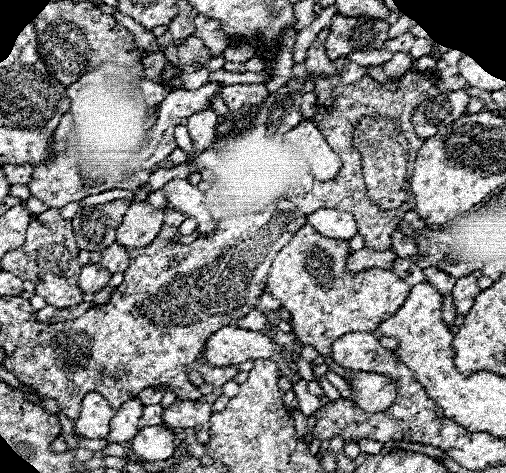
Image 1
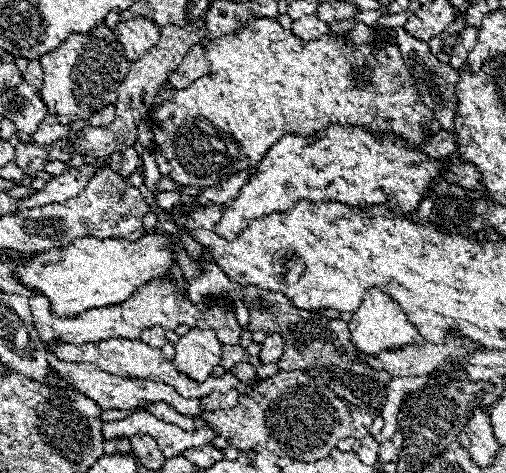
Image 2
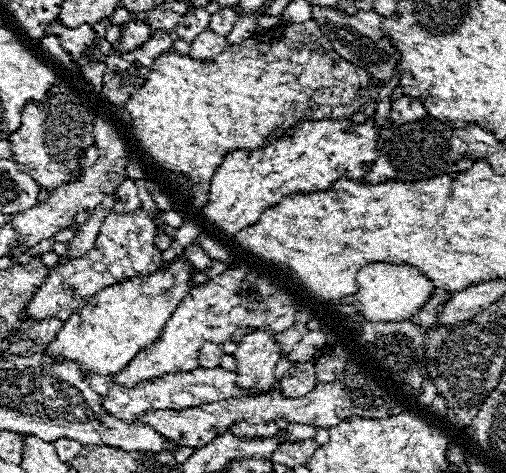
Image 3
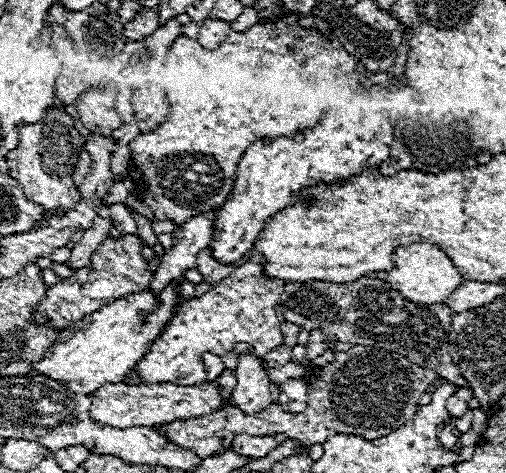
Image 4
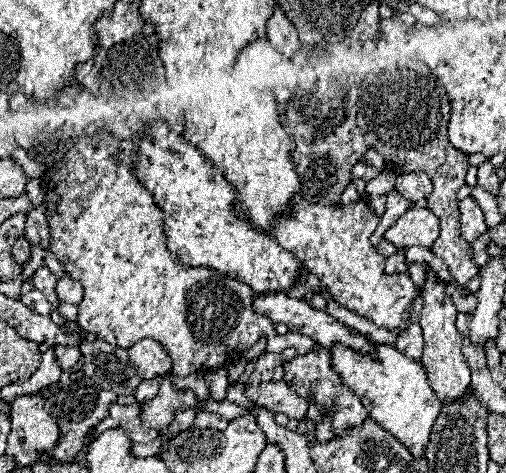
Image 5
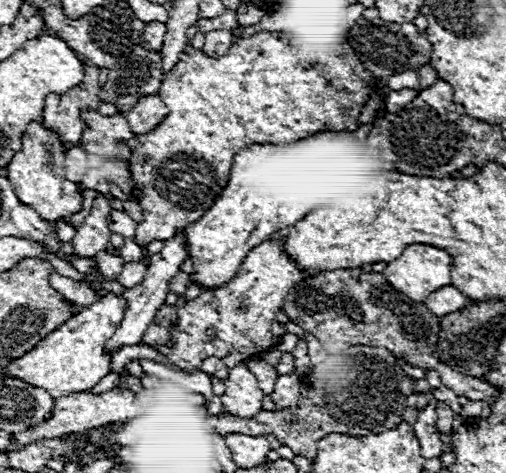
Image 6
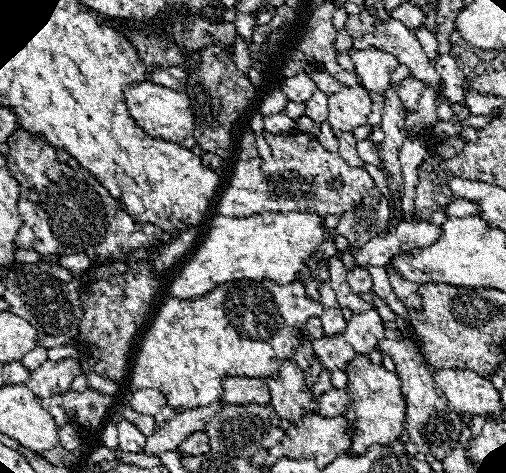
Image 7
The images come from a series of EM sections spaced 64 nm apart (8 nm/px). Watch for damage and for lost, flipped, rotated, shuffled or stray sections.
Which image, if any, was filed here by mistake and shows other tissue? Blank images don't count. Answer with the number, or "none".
1

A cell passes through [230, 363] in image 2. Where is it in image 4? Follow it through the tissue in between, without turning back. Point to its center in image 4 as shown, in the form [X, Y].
[279, 357]

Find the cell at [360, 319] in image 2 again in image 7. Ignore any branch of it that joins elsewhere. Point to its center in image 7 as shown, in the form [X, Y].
[163, 113]

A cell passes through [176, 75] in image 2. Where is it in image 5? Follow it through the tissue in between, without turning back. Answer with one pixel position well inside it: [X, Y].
[152, 360]

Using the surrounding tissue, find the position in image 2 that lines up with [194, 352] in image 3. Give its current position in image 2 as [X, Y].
[144, 328]

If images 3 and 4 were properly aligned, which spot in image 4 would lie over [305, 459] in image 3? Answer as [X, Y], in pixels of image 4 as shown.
[303, 471]

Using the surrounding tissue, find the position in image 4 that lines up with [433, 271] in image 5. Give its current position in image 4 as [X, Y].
[207, 404]

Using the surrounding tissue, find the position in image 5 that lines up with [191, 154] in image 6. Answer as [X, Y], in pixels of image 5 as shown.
[187, 306]

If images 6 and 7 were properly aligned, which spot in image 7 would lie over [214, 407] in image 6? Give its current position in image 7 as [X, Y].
[376, 122]

